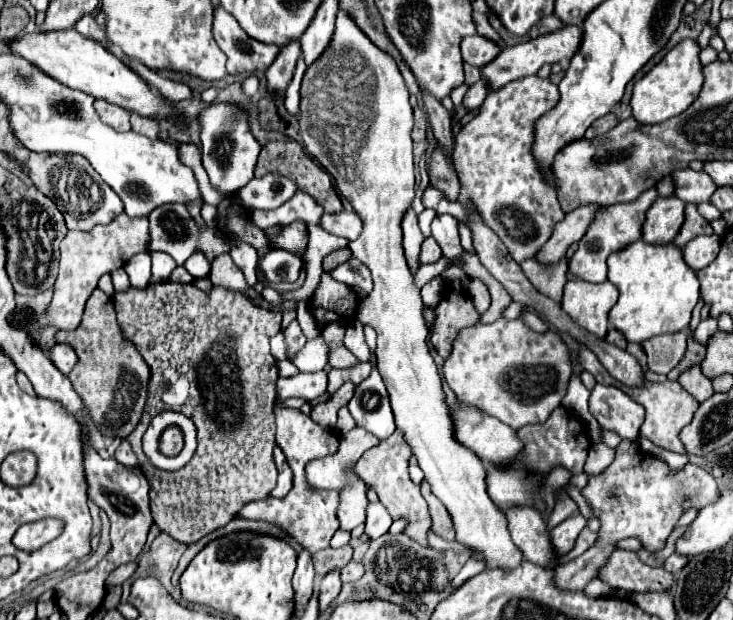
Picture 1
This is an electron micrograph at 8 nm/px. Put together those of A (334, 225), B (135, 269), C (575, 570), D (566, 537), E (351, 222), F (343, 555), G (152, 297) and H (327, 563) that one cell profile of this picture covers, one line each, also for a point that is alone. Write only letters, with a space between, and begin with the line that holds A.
A E
B
C
D
F H
G

